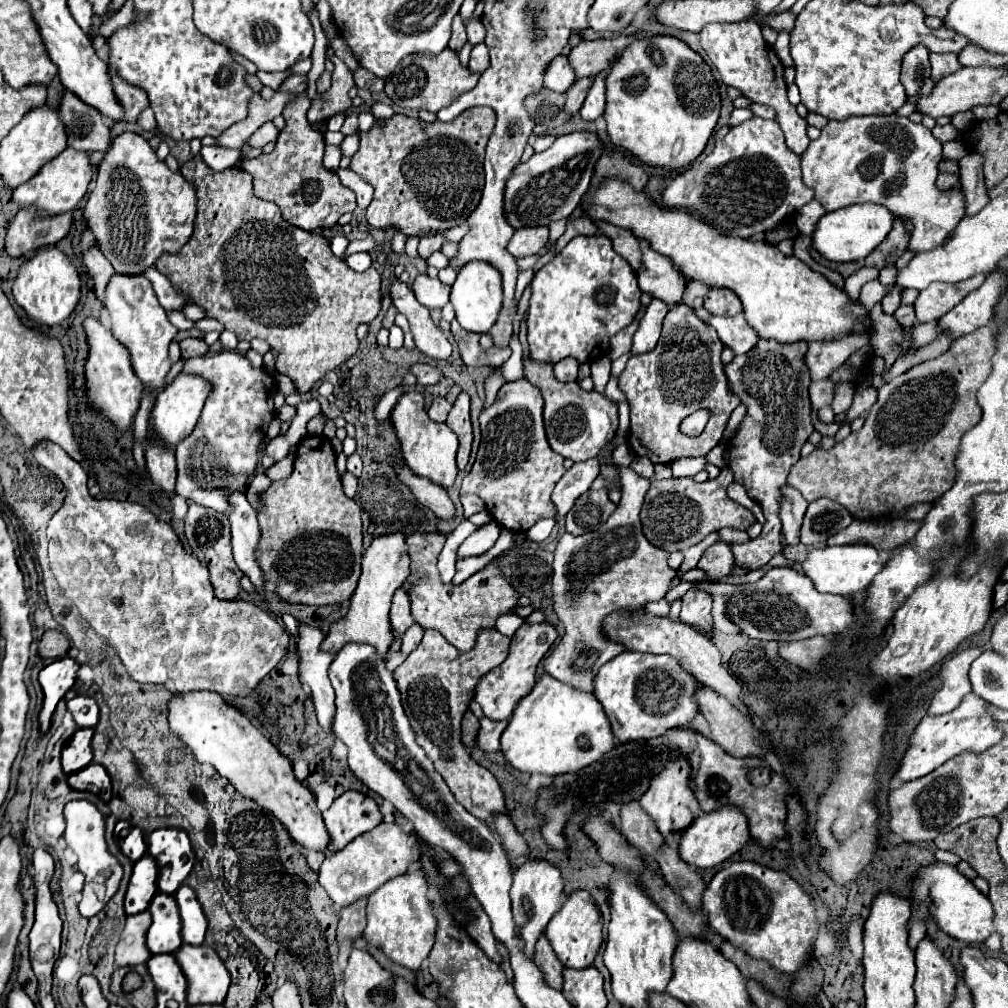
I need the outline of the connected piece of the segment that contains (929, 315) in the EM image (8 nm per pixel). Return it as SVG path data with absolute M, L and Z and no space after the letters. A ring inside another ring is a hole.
M975 275L973 279L965 279L965 283L931 283L925 291L919 293L915 301L917 321L927 323L941 319L949 313L957 303L961 303L973 289L981 287L985 275Z

